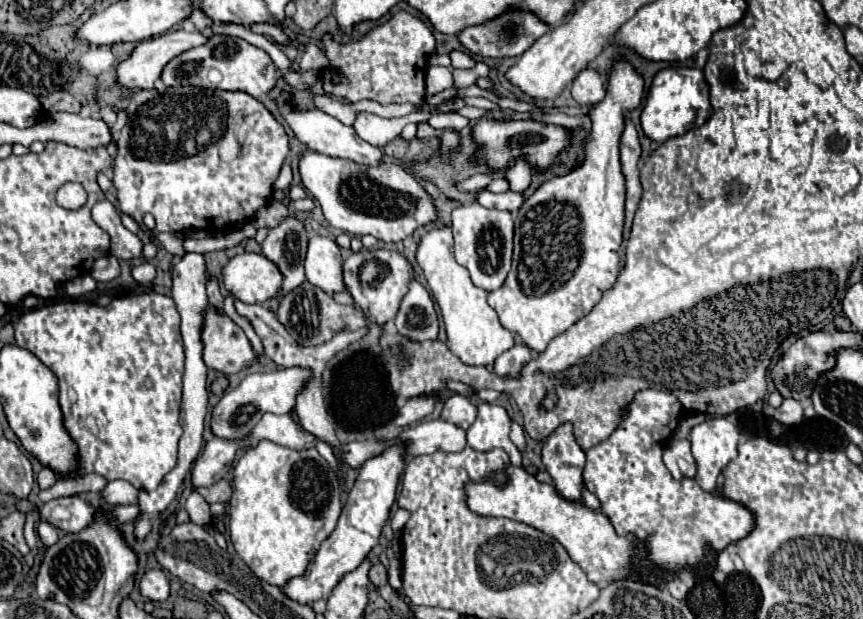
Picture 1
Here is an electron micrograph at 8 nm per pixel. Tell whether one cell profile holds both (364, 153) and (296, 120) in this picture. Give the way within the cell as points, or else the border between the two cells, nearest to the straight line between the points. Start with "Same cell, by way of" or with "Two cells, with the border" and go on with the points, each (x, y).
Same cell, by way of (331, 140)

